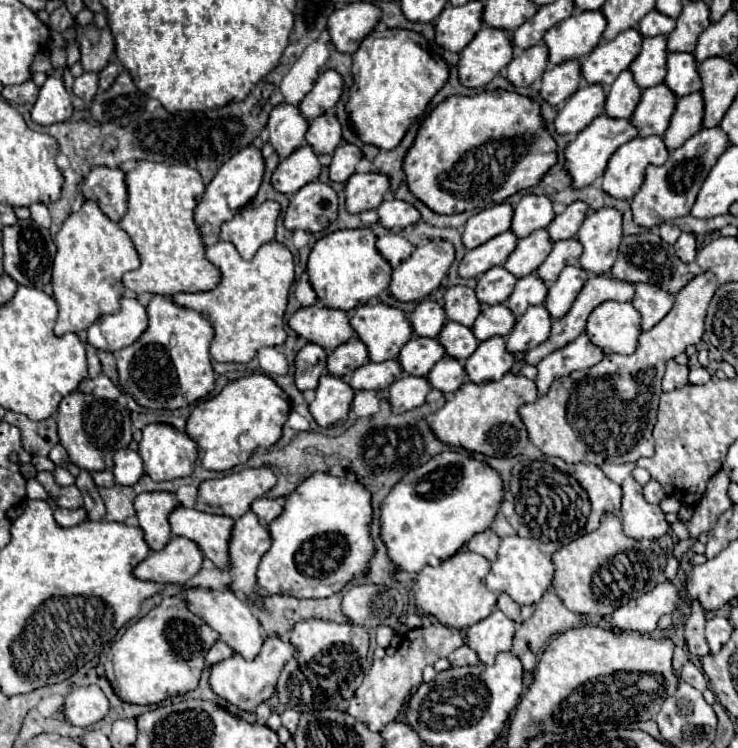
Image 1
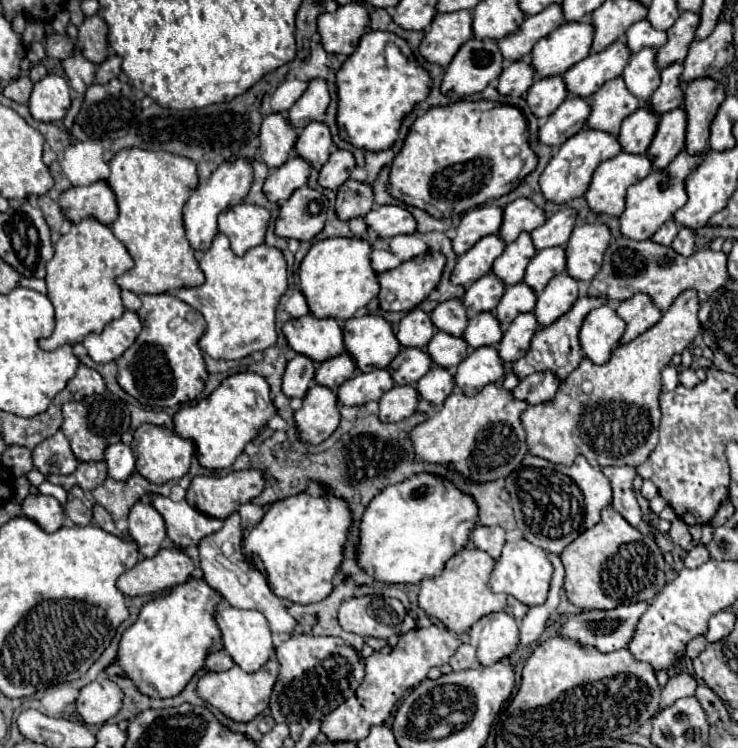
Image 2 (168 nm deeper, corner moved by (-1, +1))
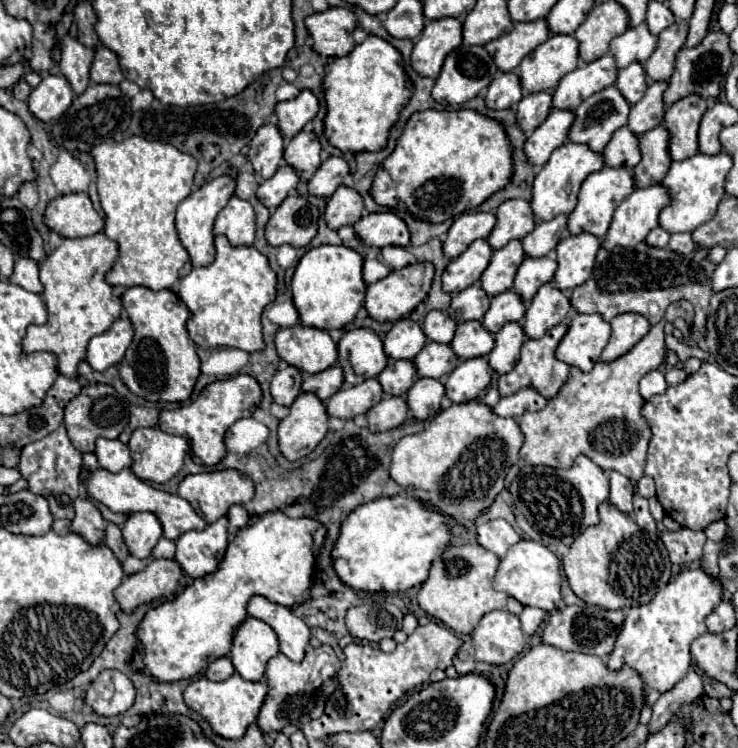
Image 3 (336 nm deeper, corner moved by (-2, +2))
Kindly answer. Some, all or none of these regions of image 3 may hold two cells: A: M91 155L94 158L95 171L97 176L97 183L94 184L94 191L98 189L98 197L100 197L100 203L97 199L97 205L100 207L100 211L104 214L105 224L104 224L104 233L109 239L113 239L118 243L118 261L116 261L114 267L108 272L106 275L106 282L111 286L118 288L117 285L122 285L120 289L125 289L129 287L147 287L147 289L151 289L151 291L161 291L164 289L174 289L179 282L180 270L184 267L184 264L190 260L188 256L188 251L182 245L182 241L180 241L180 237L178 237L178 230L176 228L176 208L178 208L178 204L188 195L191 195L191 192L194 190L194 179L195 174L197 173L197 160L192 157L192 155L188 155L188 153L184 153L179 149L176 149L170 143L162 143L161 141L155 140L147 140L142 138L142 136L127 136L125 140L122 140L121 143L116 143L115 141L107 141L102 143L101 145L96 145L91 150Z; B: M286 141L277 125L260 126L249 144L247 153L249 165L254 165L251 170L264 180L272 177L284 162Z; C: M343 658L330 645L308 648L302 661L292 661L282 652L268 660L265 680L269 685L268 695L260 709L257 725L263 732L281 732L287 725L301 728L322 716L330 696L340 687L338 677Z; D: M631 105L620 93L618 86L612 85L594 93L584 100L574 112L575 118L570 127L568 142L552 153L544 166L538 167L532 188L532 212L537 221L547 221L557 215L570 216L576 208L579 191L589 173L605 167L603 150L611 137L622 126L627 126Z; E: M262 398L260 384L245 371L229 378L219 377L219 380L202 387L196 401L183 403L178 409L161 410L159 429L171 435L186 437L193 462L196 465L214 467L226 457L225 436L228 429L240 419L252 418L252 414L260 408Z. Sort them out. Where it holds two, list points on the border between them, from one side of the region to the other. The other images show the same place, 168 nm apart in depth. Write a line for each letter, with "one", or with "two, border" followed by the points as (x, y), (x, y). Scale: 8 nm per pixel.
A: one
B: one
C: one
D: two, border (569, 141), (584, 142), (592, 149), (602, 152)
E: one

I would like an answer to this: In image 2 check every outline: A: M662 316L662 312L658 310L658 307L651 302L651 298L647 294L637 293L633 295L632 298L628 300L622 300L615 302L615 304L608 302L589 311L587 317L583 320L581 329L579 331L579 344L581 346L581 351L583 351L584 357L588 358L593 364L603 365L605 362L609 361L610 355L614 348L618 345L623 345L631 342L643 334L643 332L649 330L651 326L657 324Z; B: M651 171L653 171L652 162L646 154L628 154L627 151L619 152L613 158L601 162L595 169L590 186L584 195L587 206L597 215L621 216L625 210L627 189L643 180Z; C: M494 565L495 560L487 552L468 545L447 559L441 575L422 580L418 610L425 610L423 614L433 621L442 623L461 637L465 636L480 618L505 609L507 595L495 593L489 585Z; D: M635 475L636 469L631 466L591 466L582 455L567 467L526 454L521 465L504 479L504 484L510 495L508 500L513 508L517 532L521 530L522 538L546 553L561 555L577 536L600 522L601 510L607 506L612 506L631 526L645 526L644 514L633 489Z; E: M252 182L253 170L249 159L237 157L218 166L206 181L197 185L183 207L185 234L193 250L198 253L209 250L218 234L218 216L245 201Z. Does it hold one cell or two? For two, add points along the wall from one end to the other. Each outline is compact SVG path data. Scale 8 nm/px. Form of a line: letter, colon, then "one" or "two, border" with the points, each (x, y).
A: two, border (614, 304), (613, 307), (616, 313), (624, 323), (624, 331), (618, 340), (619, 344)
B: one
C: one
D: two, border (602, 468), (602, 473), (610, 483), (610, 505)
E: one

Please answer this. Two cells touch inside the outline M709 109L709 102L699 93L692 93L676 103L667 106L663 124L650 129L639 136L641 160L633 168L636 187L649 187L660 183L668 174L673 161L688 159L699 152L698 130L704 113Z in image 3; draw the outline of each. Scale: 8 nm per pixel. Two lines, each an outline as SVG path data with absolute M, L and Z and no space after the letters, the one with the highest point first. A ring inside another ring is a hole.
M692 93L667 106L663 124L670 132L669 152L673 161L688 159L699 152L698 130L709 102Z
M664 124L657 125L639 136L641 160L633 168L636 187L660 183L668 174L673 159L670 157L670 132Z

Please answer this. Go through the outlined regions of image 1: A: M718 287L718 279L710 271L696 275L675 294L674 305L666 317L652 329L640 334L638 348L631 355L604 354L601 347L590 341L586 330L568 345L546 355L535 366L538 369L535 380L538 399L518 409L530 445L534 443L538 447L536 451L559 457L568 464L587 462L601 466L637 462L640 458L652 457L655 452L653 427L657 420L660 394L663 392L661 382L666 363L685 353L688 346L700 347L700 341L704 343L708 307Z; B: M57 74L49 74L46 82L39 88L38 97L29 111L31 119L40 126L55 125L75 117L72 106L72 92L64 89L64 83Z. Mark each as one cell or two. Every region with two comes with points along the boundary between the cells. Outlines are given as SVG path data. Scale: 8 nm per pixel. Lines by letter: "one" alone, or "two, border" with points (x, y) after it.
A: two, border (605, 354), (592, 366), (574, 370), (557, 378), (547, 391), (539, 396)
B: one

